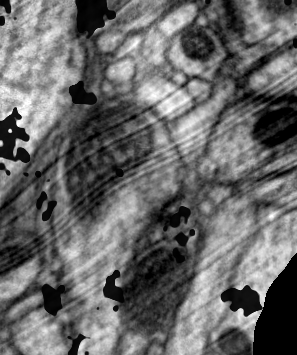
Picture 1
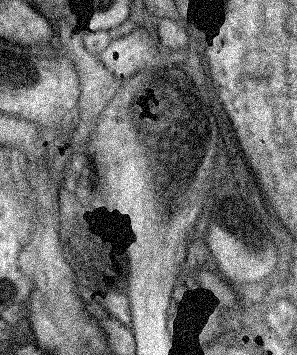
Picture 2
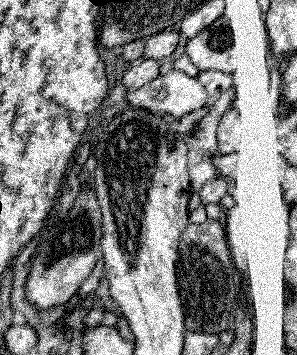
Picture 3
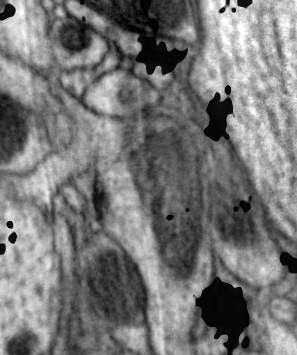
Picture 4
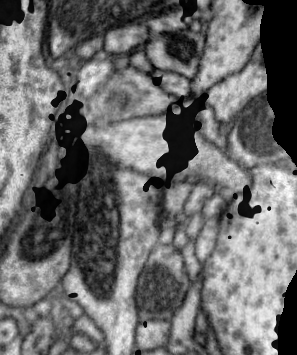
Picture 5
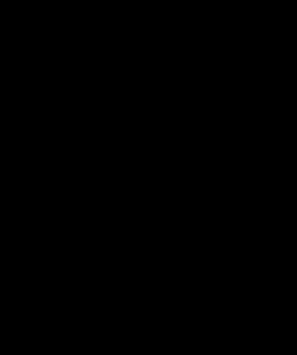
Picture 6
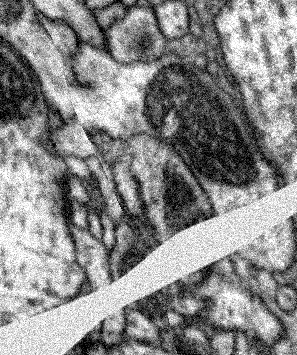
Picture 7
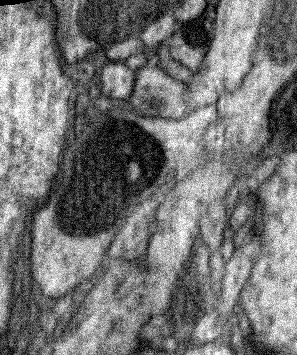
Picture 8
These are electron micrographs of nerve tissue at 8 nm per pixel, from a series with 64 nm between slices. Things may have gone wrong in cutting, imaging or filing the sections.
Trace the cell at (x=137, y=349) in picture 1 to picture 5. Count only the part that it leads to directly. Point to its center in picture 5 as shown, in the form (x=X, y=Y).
(x=149, y=335)

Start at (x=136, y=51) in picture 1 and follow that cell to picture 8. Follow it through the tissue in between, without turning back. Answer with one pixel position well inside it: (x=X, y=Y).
(x=157, y=30)

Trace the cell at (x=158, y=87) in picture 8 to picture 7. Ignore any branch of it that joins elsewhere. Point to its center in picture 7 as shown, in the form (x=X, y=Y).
(x=138, y=37)

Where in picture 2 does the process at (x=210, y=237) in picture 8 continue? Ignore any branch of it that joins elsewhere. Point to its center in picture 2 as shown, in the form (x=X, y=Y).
(x=98, y=90)

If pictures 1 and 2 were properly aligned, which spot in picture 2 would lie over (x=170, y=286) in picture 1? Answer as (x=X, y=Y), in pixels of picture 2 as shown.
(x=82, y=252)

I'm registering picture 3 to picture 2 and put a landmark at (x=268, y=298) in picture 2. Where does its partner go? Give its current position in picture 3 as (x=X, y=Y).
(x=26, y=326)

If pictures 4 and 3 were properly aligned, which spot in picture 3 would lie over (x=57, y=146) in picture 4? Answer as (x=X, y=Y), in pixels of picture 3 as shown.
(x=232, y=145)

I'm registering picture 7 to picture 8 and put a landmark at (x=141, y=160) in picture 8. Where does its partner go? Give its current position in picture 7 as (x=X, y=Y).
(x=163, y=109)

